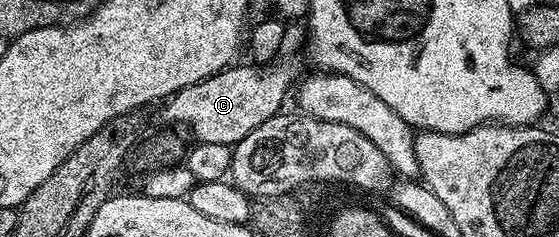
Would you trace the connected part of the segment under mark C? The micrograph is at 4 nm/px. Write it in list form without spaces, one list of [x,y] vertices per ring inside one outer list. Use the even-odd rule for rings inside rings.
[[[300,24],[285,25],[280,53],[264,65],[233,64],[198,84],[182,88],[163,103],[164,118],[176,126],[185,126],[196,142],[226,144],[233,147],[254,128],[281,113],[288,89],[301,77],[300,54],[306,50],[306,30]],[[300,74],[300,75],[299,75]],[[297,77],[297,78],[296,78]],[[296,78],[296,79],[295,79]]]

